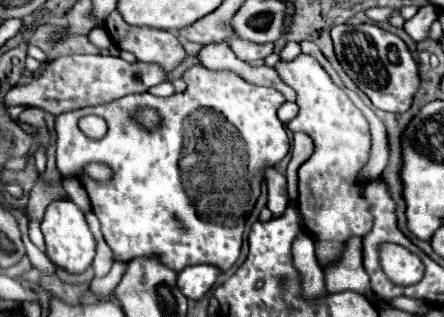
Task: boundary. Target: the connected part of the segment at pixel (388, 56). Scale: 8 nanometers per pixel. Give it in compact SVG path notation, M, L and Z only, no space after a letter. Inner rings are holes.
M340 24L332 28L332 40L340 66L376 108L386 112L406 112L410 108L414 92L420 86L420 76L408 46L398 36L374 24Z

